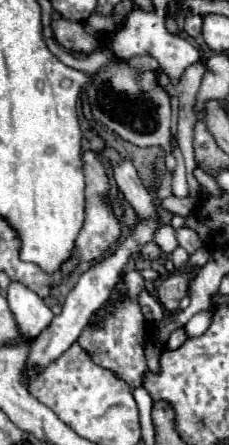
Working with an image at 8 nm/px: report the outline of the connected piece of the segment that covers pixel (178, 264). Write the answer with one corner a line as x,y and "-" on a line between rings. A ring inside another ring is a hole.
176,248
172,254
172,264
176,268
174,274
170,274
162,286
158,288
158,302
164,306
166,312
176,312
180,300
188,294
190,288
190,276
188,276
188,254
182,248

